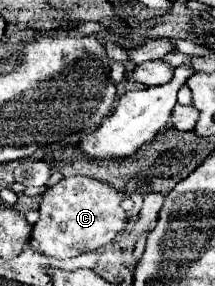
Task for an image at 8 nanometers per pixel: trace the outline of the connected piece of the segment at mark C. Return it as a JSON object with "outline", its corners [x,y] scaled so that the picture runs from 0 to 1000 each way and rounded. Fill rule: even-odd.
{"outline":[[[316,619],[223,654],[195,682],[186,766],[149,801],[149,836],[177,850],[177,878],[195,892],[307,906],[521,850],[567,808],[567,787],[586,787],[586,745],[558,717],[577,696],[586,675],[512,661],[512,647],[419,619]]]}

